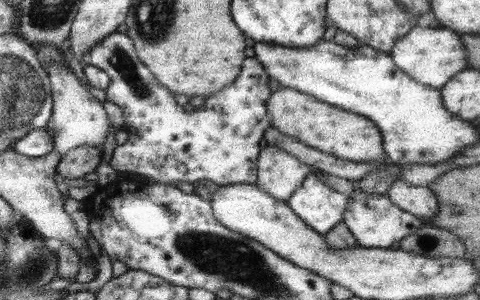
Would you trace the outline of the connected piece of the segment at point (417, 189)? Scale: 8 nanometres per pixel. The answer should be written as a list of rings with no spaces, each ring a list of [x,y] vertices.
[[[397,179],[385,194],[401,209],[419,218],[431,219],[440,208],[436,194],[428,186],[413,186]]]

